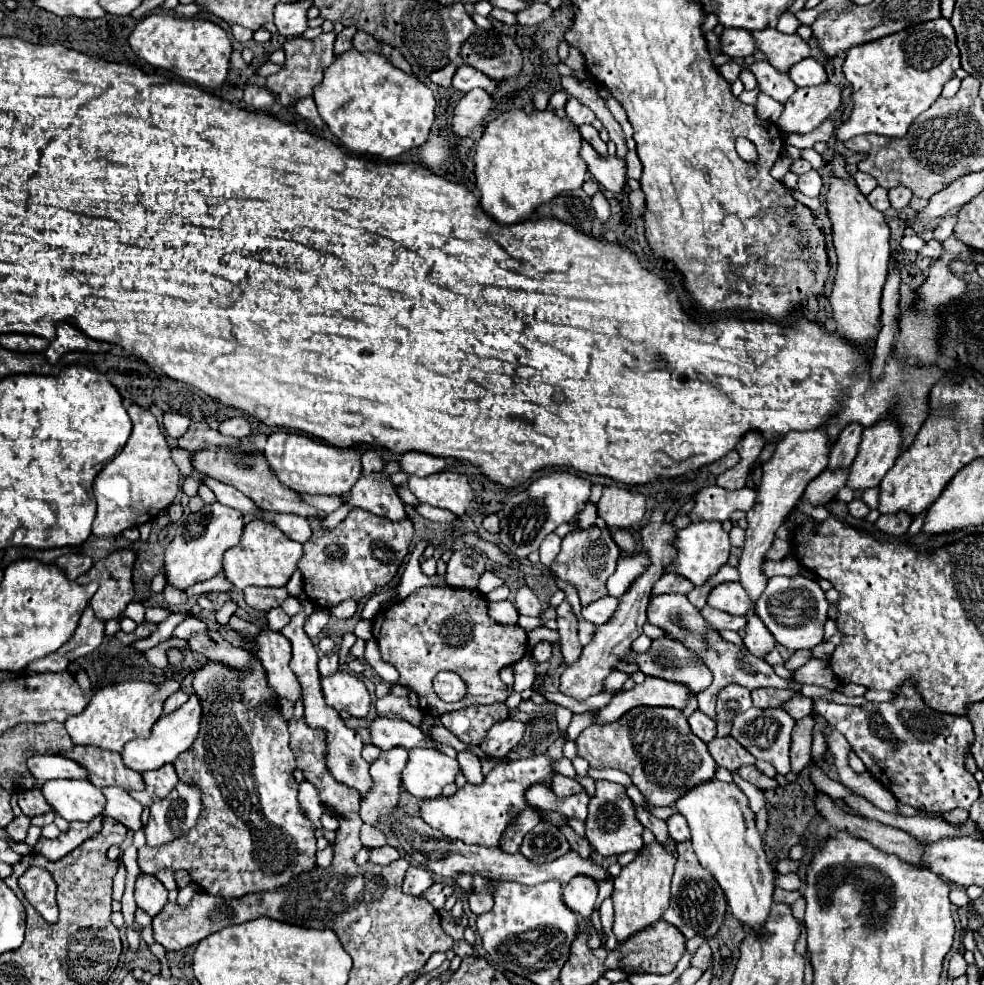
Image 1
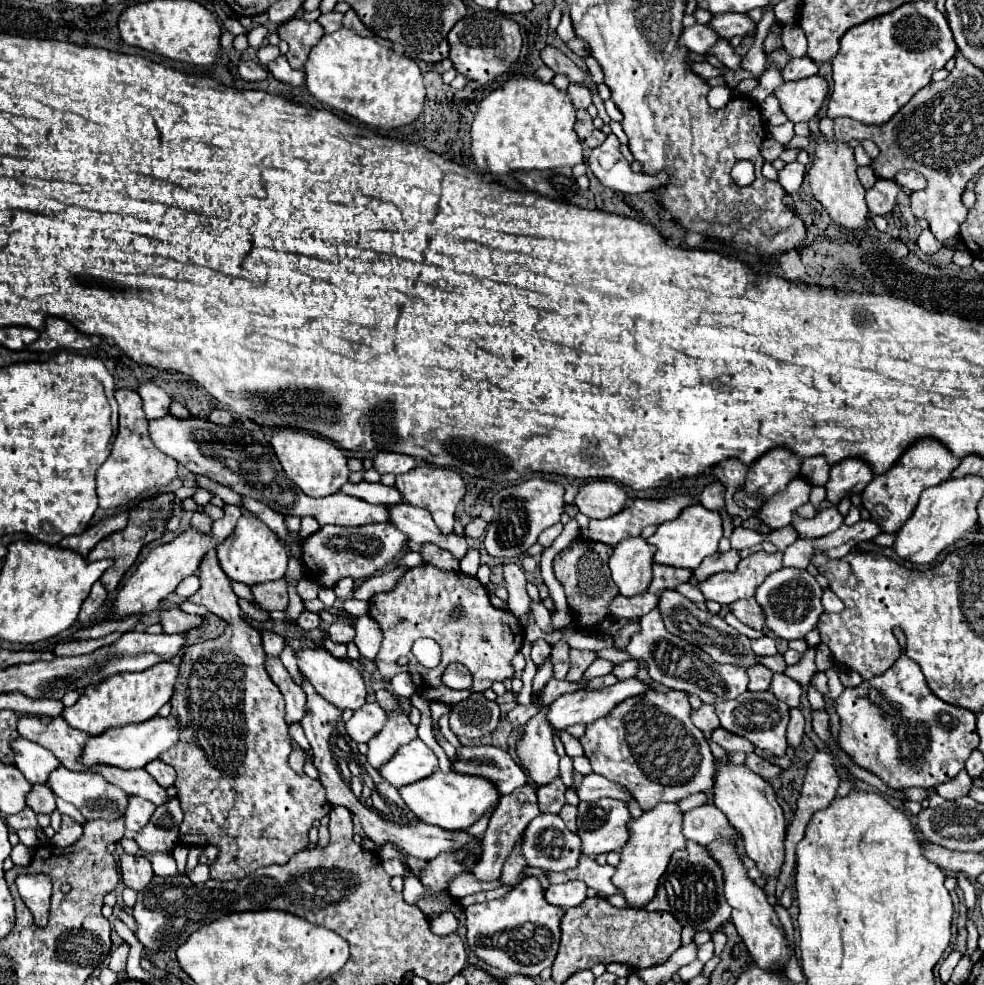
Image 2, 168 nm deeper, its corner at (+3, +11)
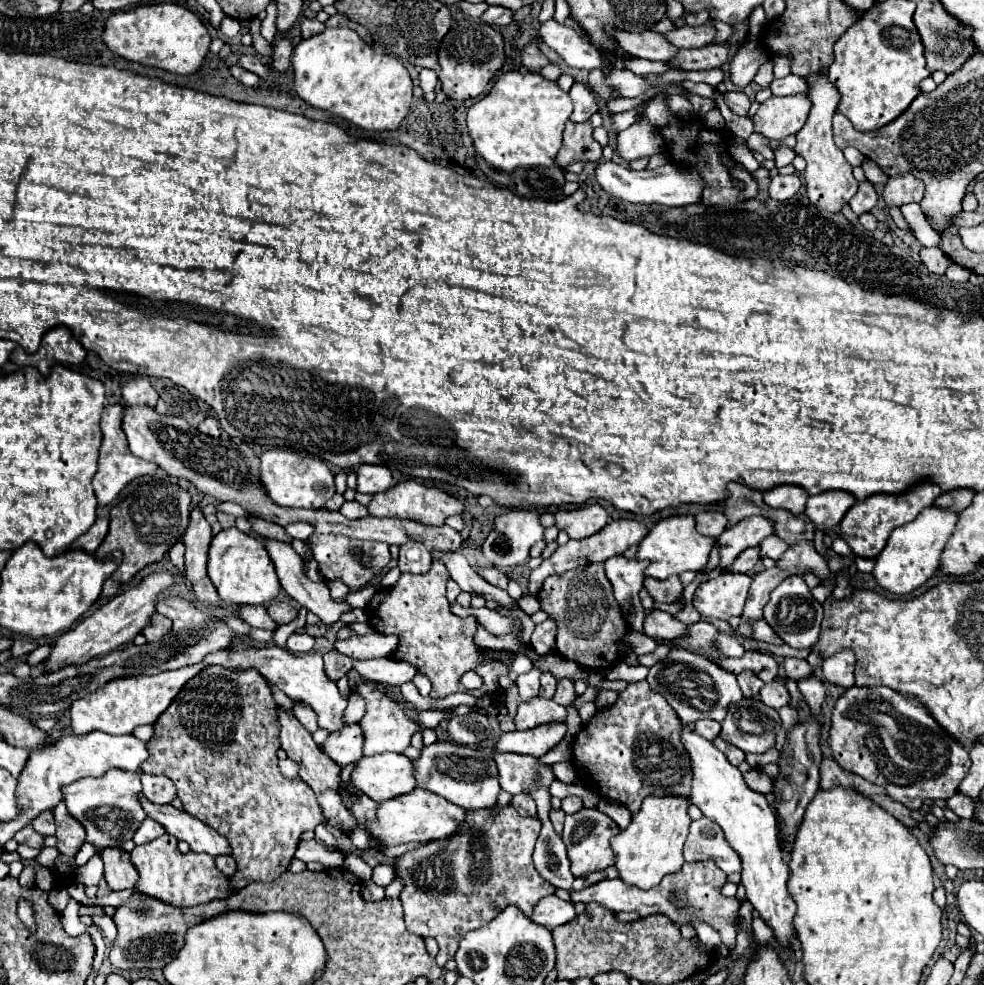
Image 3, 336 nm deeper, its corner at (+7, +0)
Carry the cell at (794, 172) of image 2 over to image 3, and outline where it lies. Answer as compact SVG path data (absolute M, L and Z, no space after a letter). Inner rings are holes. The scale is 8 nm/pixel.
M774 175L770 177L770 197L778 199L778 201L786 201L790 197L794 197L800 189L800 177L794 175Z

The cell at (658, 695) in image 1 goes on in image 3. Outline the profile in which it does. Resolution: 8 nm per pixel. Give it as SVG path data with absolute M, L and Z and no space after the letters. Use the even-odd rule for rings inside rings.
M556 721L556 723L538 725L536 729L530 729L530 731L502 733L496 743L496 751L542 757L566 737L566 729L568 727L564 721Z

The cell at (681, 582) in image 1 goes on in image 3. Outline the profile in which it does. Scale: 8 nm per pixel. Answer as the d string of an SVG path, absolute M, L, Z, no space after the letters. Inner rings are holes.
M646 577L646 579L644 579L644 587L648 589L650 597L652 597L656 603L674 603L674 601L680 597L680 593L682 593L680 577L668 577L668 579L664 579L664 581Z

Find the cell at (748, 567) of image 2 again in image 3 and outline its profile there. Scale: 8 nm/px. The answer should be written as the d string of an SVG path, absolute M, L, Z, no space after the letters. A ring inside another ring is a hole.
M722 571L698 585L692 603L702 617L728 621L732 615L742 615L751 583L752 577L746 573Z

